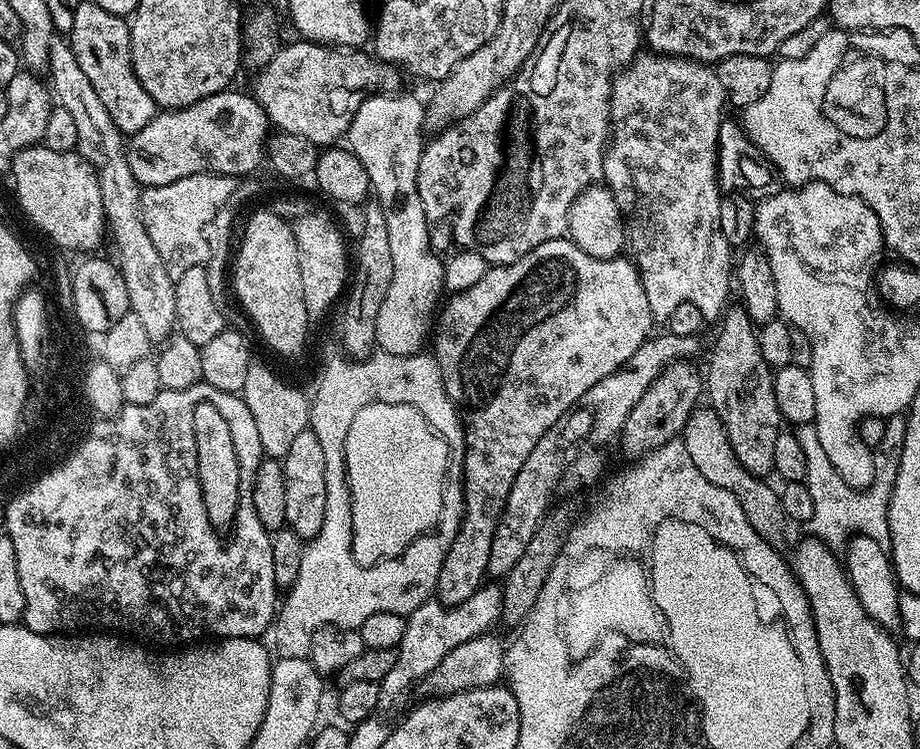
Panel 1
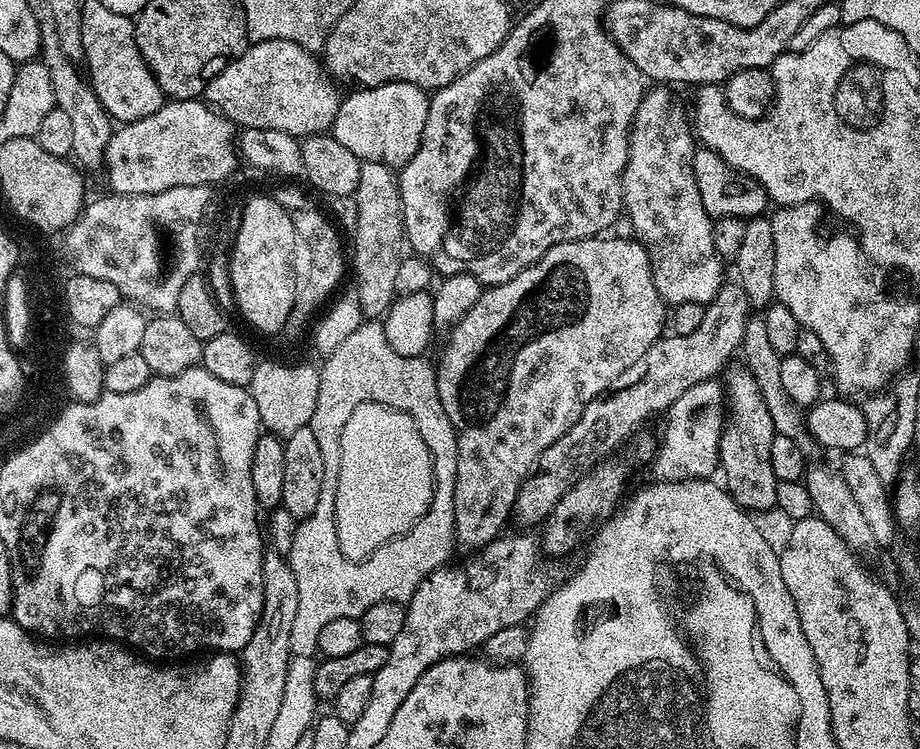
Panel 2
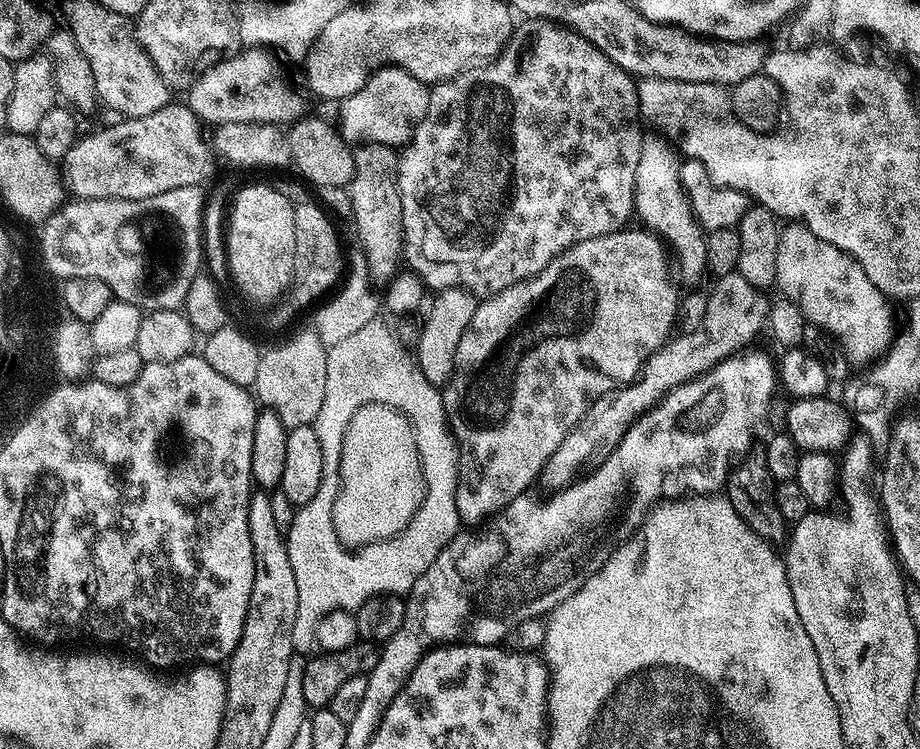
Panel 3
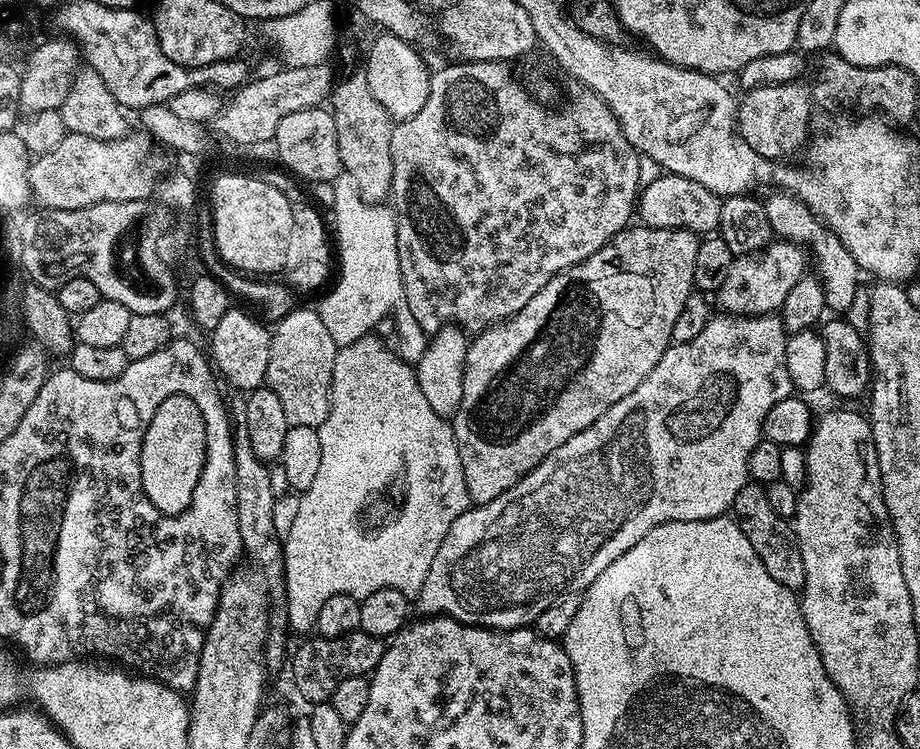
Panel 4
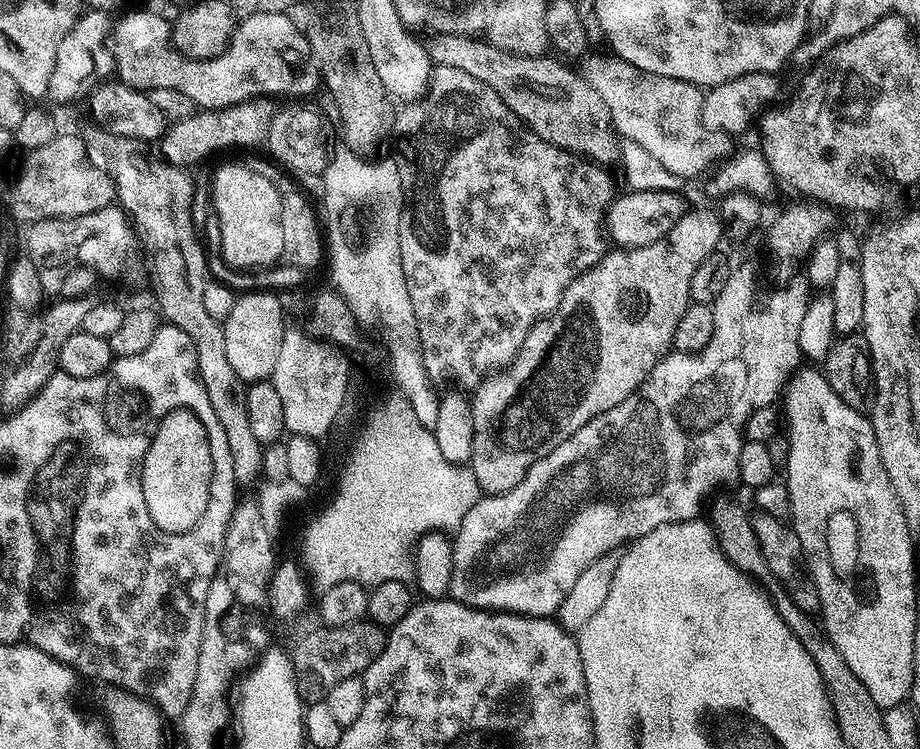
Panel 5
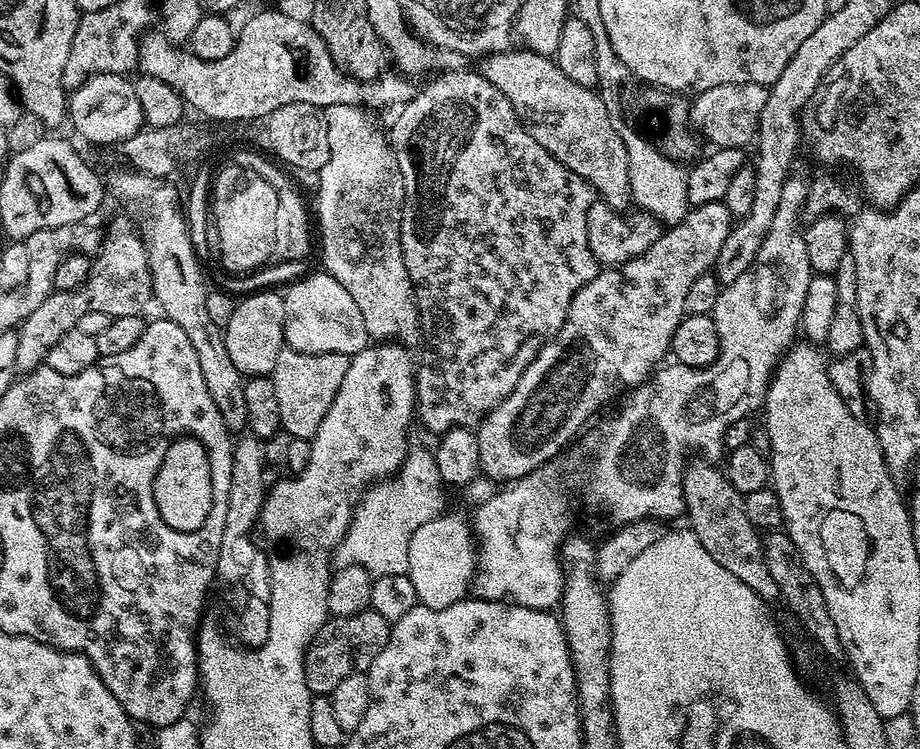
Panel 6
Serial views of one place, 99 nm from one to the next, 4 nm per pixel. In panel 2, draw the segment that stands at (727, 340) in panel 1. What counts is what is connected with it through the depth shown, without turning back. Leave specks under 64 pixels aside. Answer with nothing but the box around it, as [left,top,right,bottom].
[719,363,777,514]

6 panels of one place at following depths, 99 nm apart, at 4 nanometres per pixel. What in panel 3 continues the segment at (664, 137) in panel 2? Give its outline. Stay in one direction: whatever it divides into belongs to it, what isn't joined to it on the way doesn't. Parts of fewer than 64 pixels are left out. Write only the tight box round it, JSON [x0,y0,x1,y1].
[635,138,706,276]

